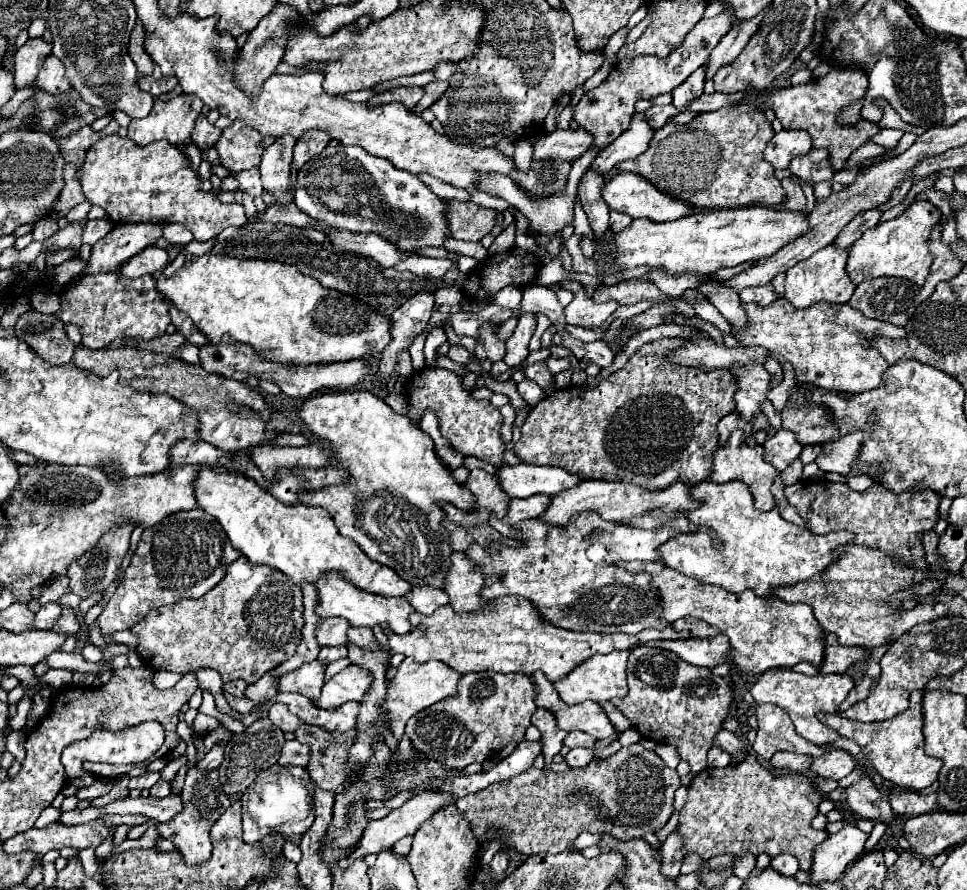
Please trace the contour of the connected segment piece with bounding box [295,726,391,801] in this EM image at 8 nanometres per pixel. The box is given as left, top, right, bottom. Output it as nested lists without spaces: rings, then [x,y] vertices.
[[[299,726],[299,728],[295,730],[295,738],[297,738],[301,744],[307,744],[307,746],[311,748],[307,772],[309,772],[309,776],[313,778],[313,782],[315,782],[319,788],[337,794],[348,782],[357,779],[363,781],[371,779],[372,782],[369,782],[372,784],[372,787],[368,788],[364,799],[369,801],[383,798],[383,782],[379,782],[377,778],[386,772],[382,764],[385,764],[385,762],[391,758],[391,750],[387,748],[387,744],[383,744],[383,742],[375,742],[375,744],[373,744],[373,756],[379,756],[379,762],[367,760],[367,764],[364,767],[348,769],[347,754],[349,754],[349,748],[353,746],[353,742],[357,740],[357,730],[349,730],[349,734],[339,734],[337,730],[335,730],[335,732],[329,732],[329,730],[321,730],[319,726]]]

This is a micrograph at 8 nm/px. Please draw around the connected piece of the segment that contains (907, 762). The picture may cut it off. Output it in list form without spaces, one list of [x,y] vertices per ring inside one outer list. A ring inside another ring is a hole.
[[[915,690],[909,696],[909,708],[897,716],[893,716],[891,720],[883,720],[883,722],[859,722],[859,720],[849,720],[843,718],[839,714],[817,714],[817,718],[833,728],[837,734],[853,740],[855,744],[859,744],[861,752],[865,754],[865,758],[871,762],[871,766],[875,768],[875,772],[901,788],[913,788],[913,790],[923,790],[927,786],[931,786],[937,780],[937,774],[943,766],[941,760],[931,758],[923,752],[923,710],[921,710],[921,696],[923,690]]]

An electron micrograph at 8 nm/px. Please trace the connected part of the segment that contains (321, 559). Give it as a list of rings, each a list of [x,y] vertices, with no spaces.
[[[201,468],[195,478],[195,498],[197,504],[221,524],[233,548],[247,556],[251,564],[277,568],[297,586],[301,586],[303,580],[315,584],[323,572],[341,570],[349,582],[373,594],[405,596],[411,590],[409,582],[399,578],[393,568],[369,560],[351,538],[341,536],[327,510],[305,504],[285,506],[243,474]]]

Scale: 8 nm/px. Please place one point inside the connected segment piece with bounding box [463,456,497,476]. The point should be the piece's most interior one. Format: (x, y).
(470, 463)

